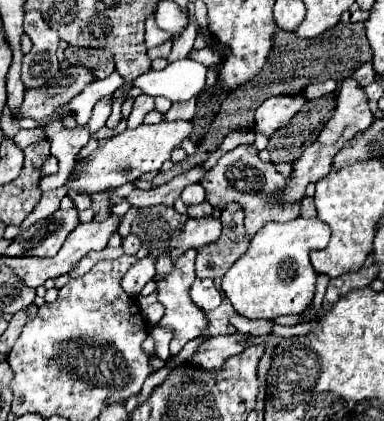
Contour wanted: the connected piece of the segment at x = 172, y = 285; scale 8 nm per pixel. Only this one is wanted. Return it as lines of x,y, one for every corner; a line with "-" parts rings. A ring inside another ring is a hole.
187,250
183,256
177,258
177,262
173,264
173,270
165,276
157,276
155,278
155,284
157,284
157,300
159,304
163,304
165,308
165,314
161,318
161,326
169,326
173,328
175,332
175,338
170,343
171,356
177,355
177,352
193,338
201,336
205,326
207,326
207,320
205,320
205,312
201,308
197,308
191,298
189,298
189,288
191,284
195,282
195,256
197,256
197,250

